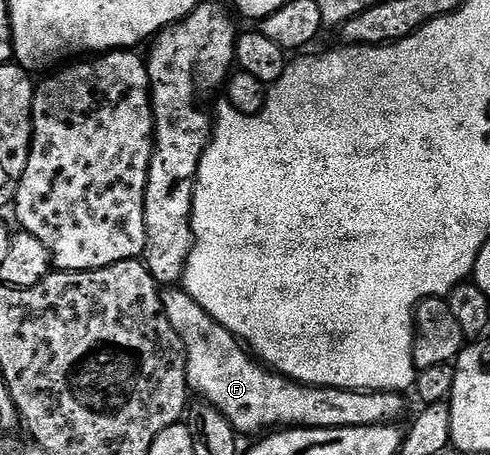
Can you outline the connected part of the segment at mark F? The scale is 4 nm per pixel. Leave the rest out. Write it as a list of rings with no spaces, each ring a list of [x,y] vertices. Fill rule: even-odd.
[[[170,287],[162,293],[162,306],[164,307],[164,315],[168,315],[168,323],[172,323],[172,327],[176,331],[176,335],[180,335],[180,339],[186,348],[186,384],[191,390],[198,392],[197,396],[201,400],[214,405],[228,419],[228,423],[232,423],[234,432],[239,435],[245,433],[256,433],[260,429],[262,431],[270,431],[275,427],[301,427],[304,429],[335,429],[336,427],[368,427],[369,425],[393,425],[401,422],[401,417],[406,413],[406,401],[401,392],[391,391],[388,389],[337,389],[336,387],[324,387],[323,385],[304,385],[300,381],[292,381],[288,377],[275,373],[273,369],[262,364],[261,361],[255,359],[248,352],[247,346],[234,336],[232,331],[228,331],[216,319],[212,319],[212,315],[208,315],[208,311],[204,311],[204,307],[200,307],[200,303],[196,303],[196,299],[192,299],[192,295],[188,295],[185,288]]]

